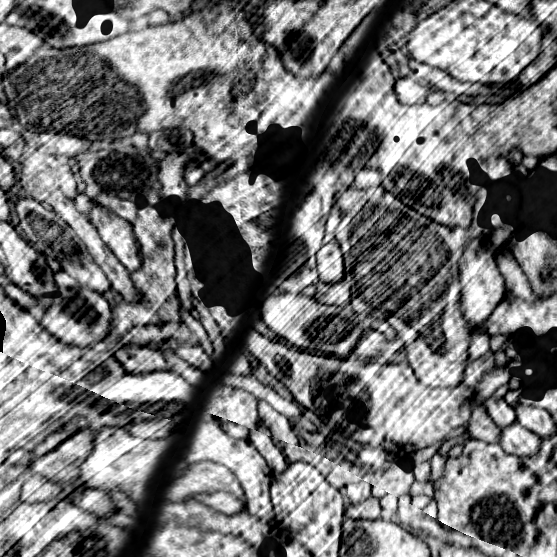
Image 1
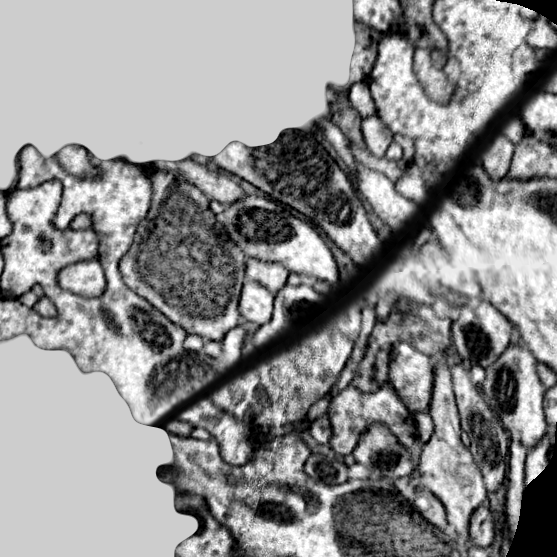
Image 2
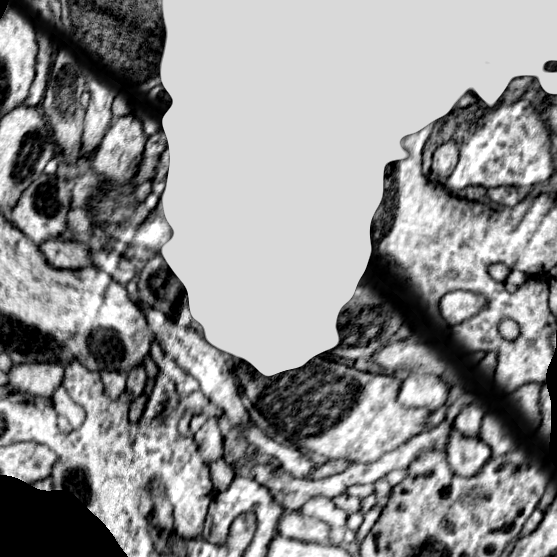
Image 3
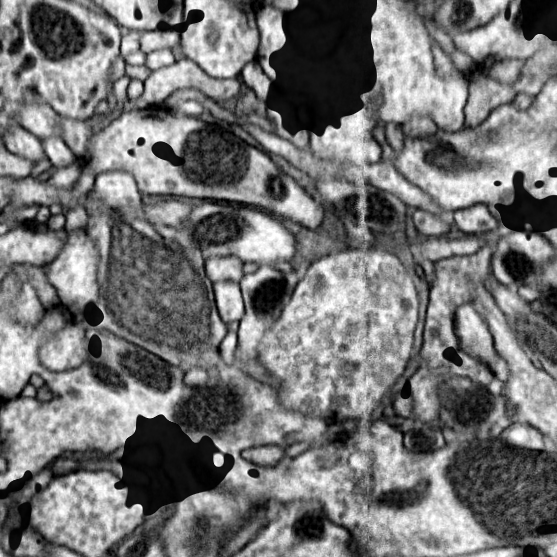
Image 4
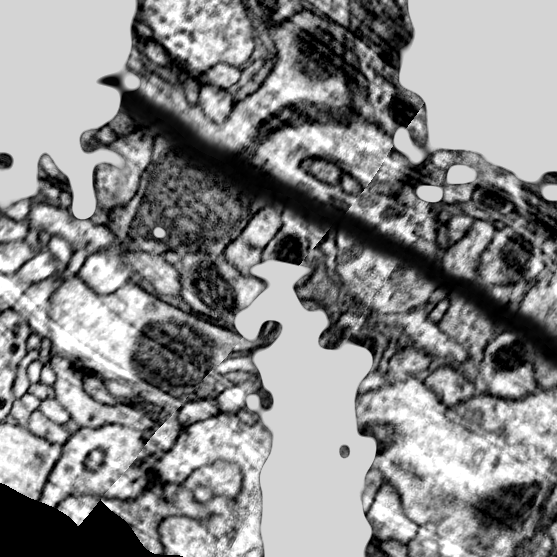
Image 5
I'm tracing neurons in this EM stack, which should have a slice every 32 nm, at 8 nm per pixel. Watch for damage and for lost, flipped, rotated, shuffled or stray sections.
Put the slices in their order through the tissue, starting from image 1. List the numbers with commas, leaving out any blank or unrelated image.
1, 4, 5, 2, 3

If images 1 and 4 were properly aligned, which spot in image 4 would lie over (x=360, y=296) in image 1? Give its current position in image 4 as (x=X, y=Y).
(x=193, y=264)

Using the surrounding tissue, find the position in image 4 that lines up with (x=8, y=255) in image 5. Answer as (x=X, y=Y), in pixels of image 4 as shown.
(x=27, y=150)

